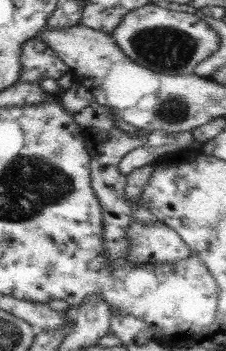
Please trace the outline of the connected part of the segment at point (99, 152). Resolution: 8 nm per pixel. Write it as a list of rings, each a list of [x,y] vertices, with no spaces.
[[[72,84],[70,88],[63,90],[61,98],[65,111],[72,115],[74,121],[80,126],[90,154],[91,187],[94,188],[94,194],[98,196],[98,203],[102,206],[102,238],[106,244],[106,254],[110,258],[124,258],[128,253],[126,235],[132,225],[132,214],[135,209],[130,203],[133,190],[128,184],[127,177],[118,170],[118,163],[126,153],[144,145],[148,140],[149,132],[137,129],[137,135],[133,137],[121,130],[113,120],[110,109],[98,104],[91,91],[80,84]]]

